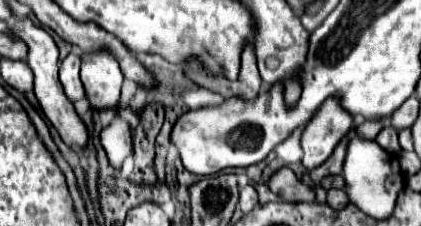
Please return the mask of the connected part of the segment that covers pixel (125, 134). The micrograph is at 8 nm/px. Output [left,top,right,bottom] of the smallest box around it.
[100,118,134,170]

